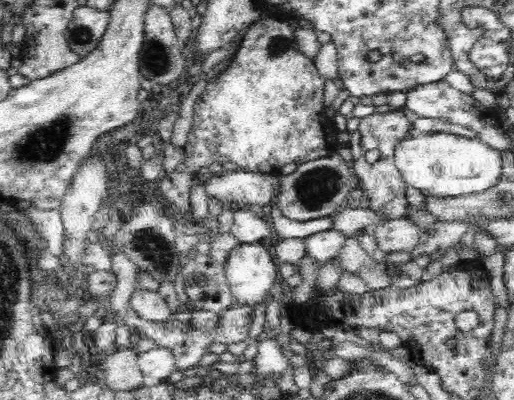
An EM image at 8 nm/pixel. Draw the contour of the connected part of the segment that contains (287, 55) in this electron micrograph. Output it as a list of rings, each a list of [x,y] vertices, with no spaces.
[[[286,17],[253,23],[249,27],[249,30],[247,30],[247,34],[243,36],[242,42],[234,54],[234,58],[229,63],[229,66],[221,73],[219,80],[215,79],[214,81],[210,81],[202,94],[196,99],[193,112],[193,124],[187,135],[187,141],[183,147],[184,153],[186,154],[185,161],[181,162],[181,164],[177,164],[176,169],[173,172],[167,173],[159,182],[158,193],[163,196],[167,201],[167,204],[171,206],[175,215],[178,213],[183,215],[185,212],[190,210],[189,190],[192,172],[195,172],[196,174],[202,167],[209,167],[214,161],[218,161],[221,164],[224,161],[232,161],[239,169],[245,169],[247,171],[257,173],[278,174],[281,167],[286,164],[305,164],[311,160],[318,160],[319,158],[331,156],[331,153],[336,150],[339,145],[336,137],[337,131],[334,130],[332,121],[330,121],[329,118],[327,118],[327,115],[323,112],[323,106],[325,106],[323,103],[323,87],[325,78],[318,71],[316,64],[309,60],[309,58],[303,55],[303,53],[298,49],[297,42],[298,40],[295,35],[295,29],[288,24]]]

